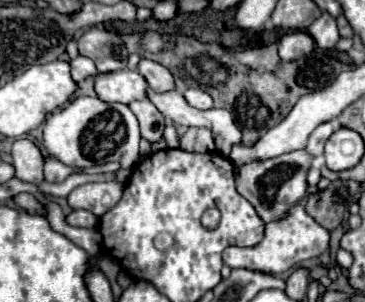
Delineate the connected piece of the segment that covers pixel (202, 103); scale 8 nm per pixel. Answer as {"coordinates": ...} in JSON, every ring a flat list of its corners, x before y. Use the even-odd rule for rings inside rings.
{"coordinates":[[186,89,184,99,196,109,210,109,212,107,212,97,200,89]]}

